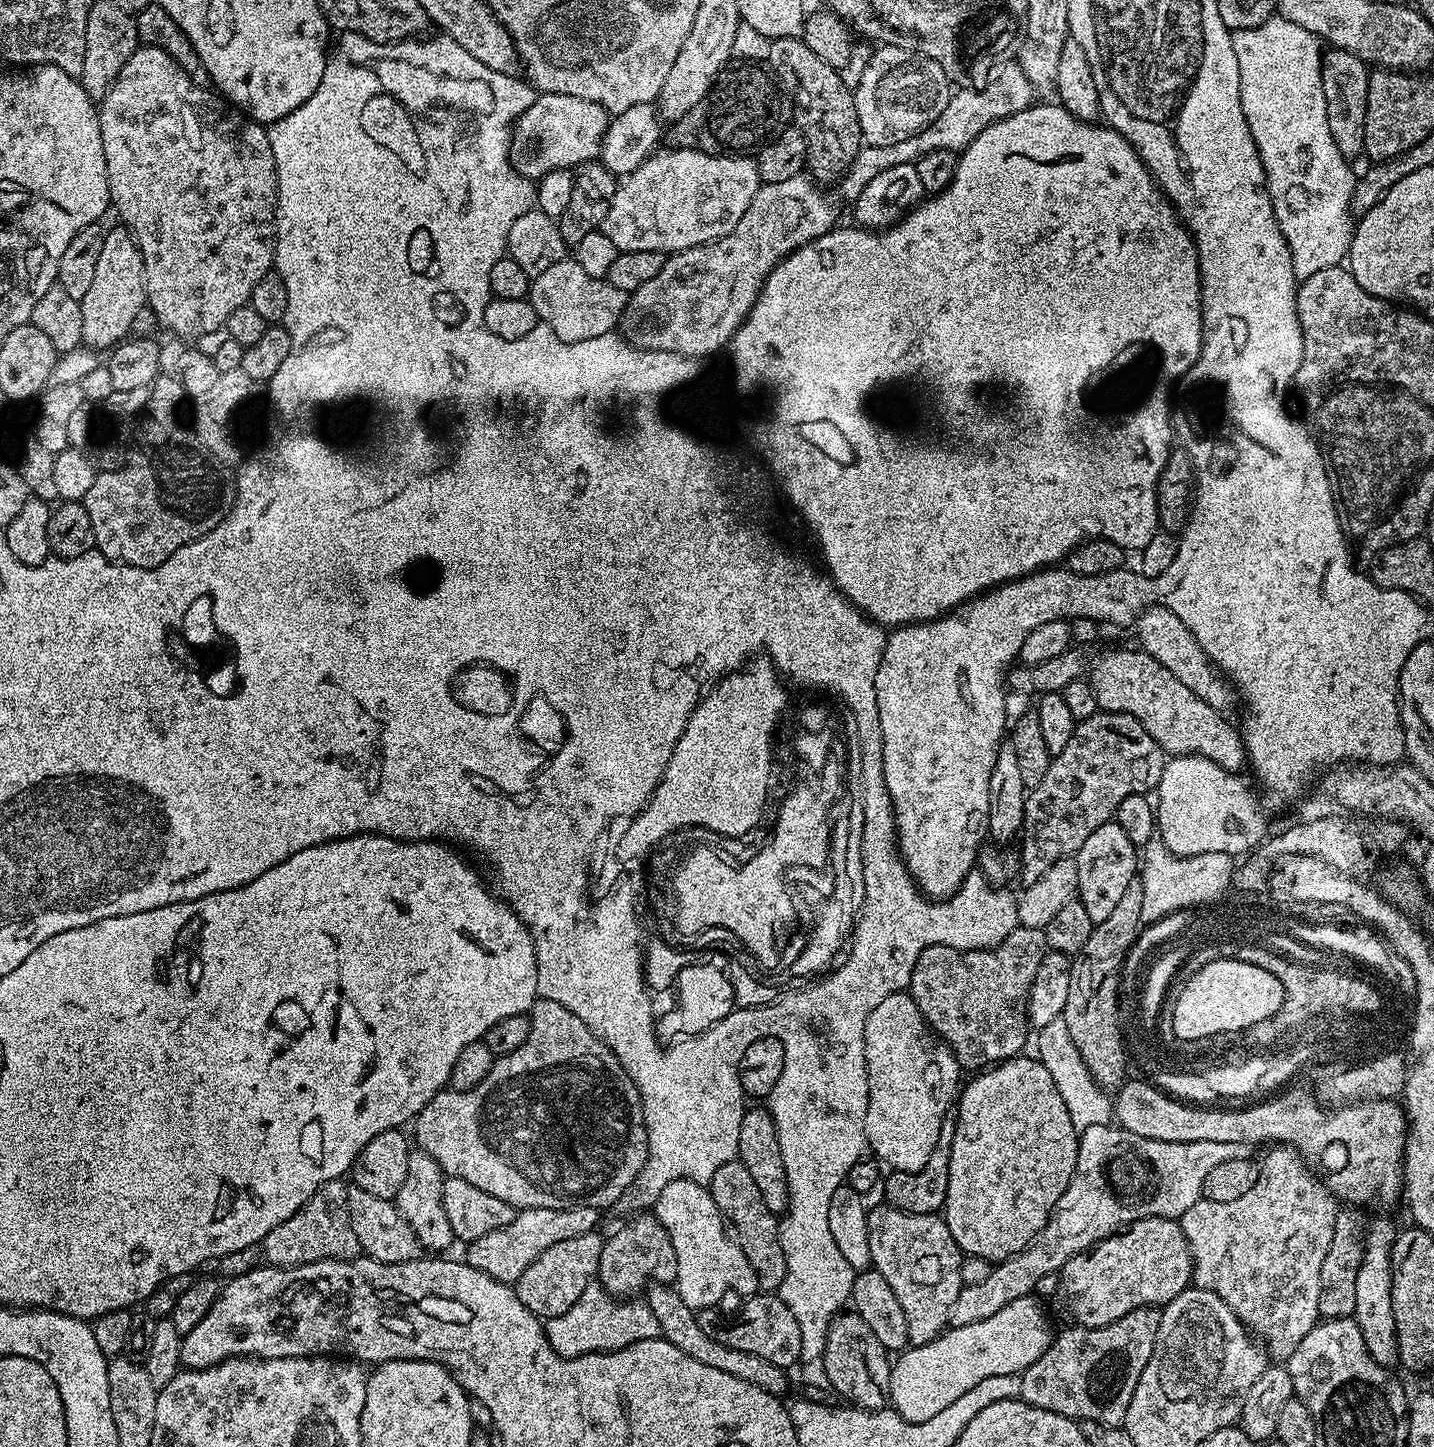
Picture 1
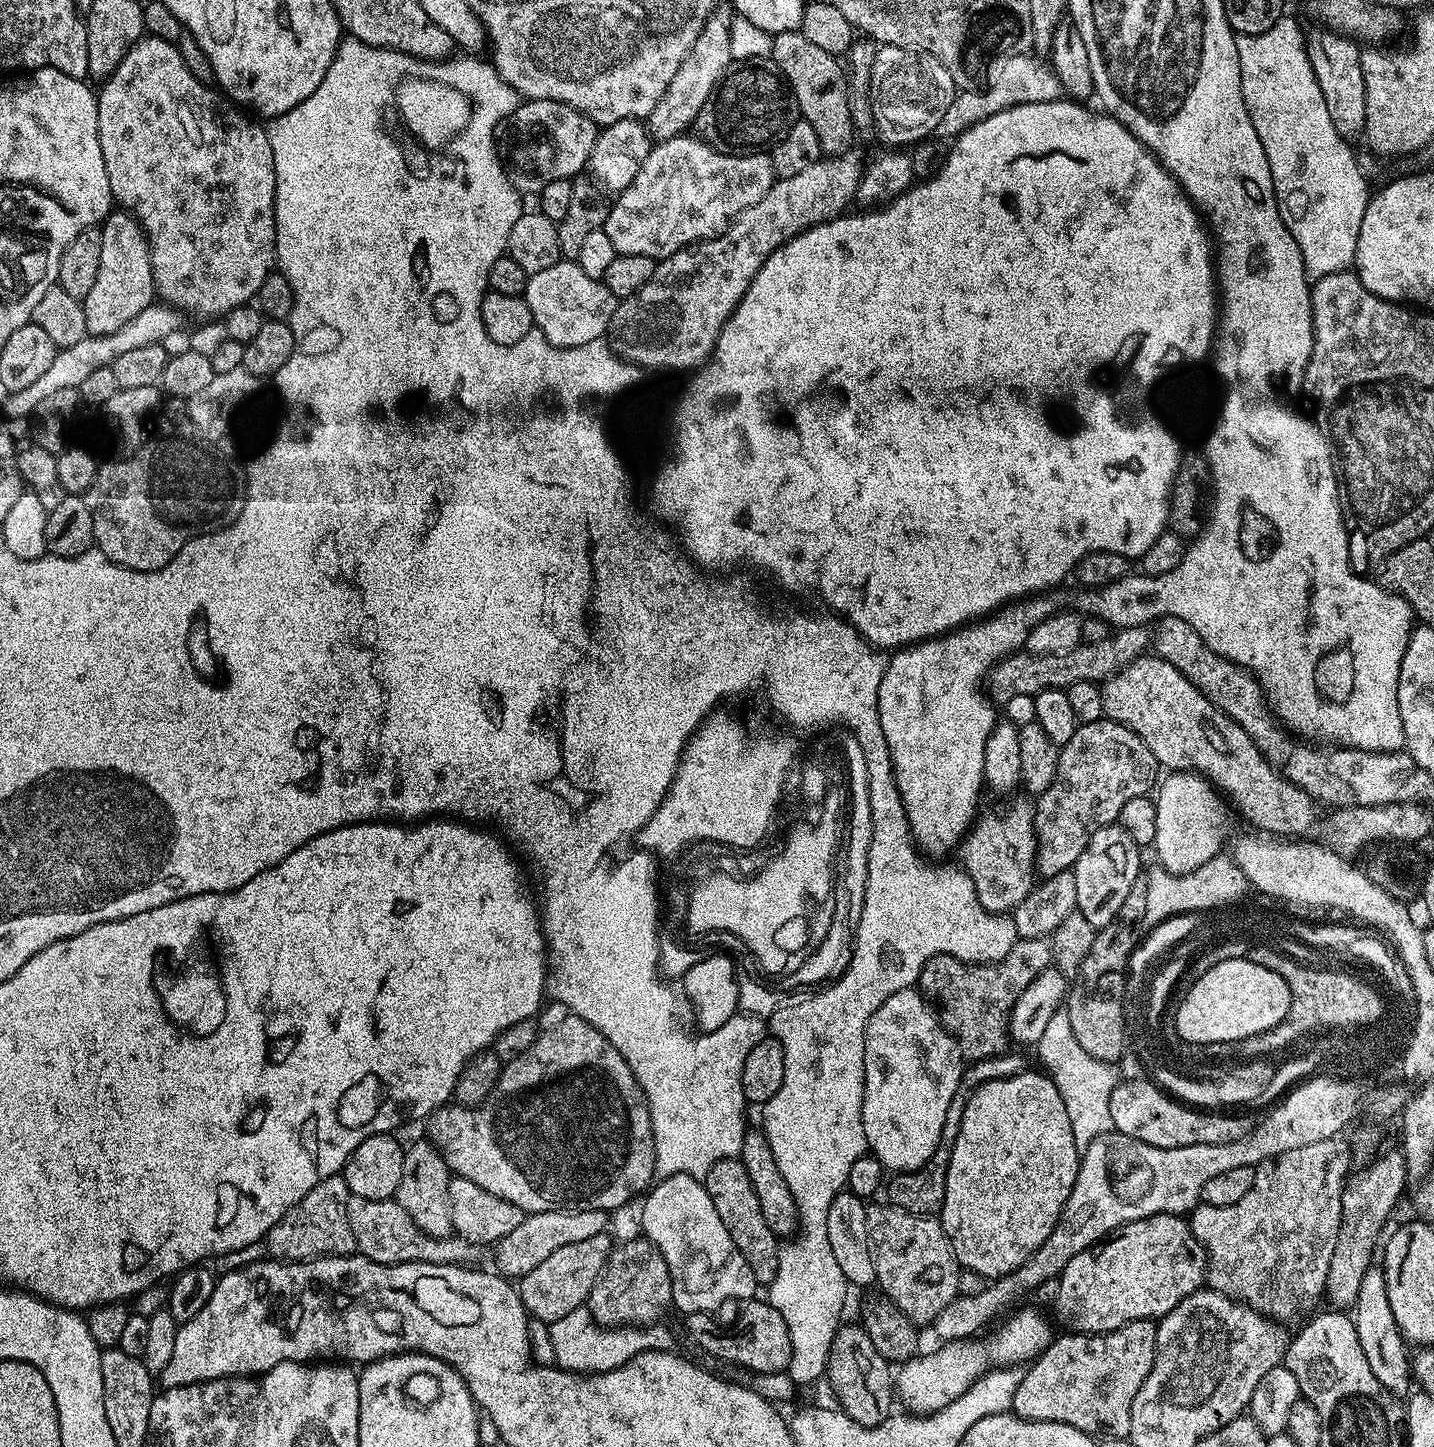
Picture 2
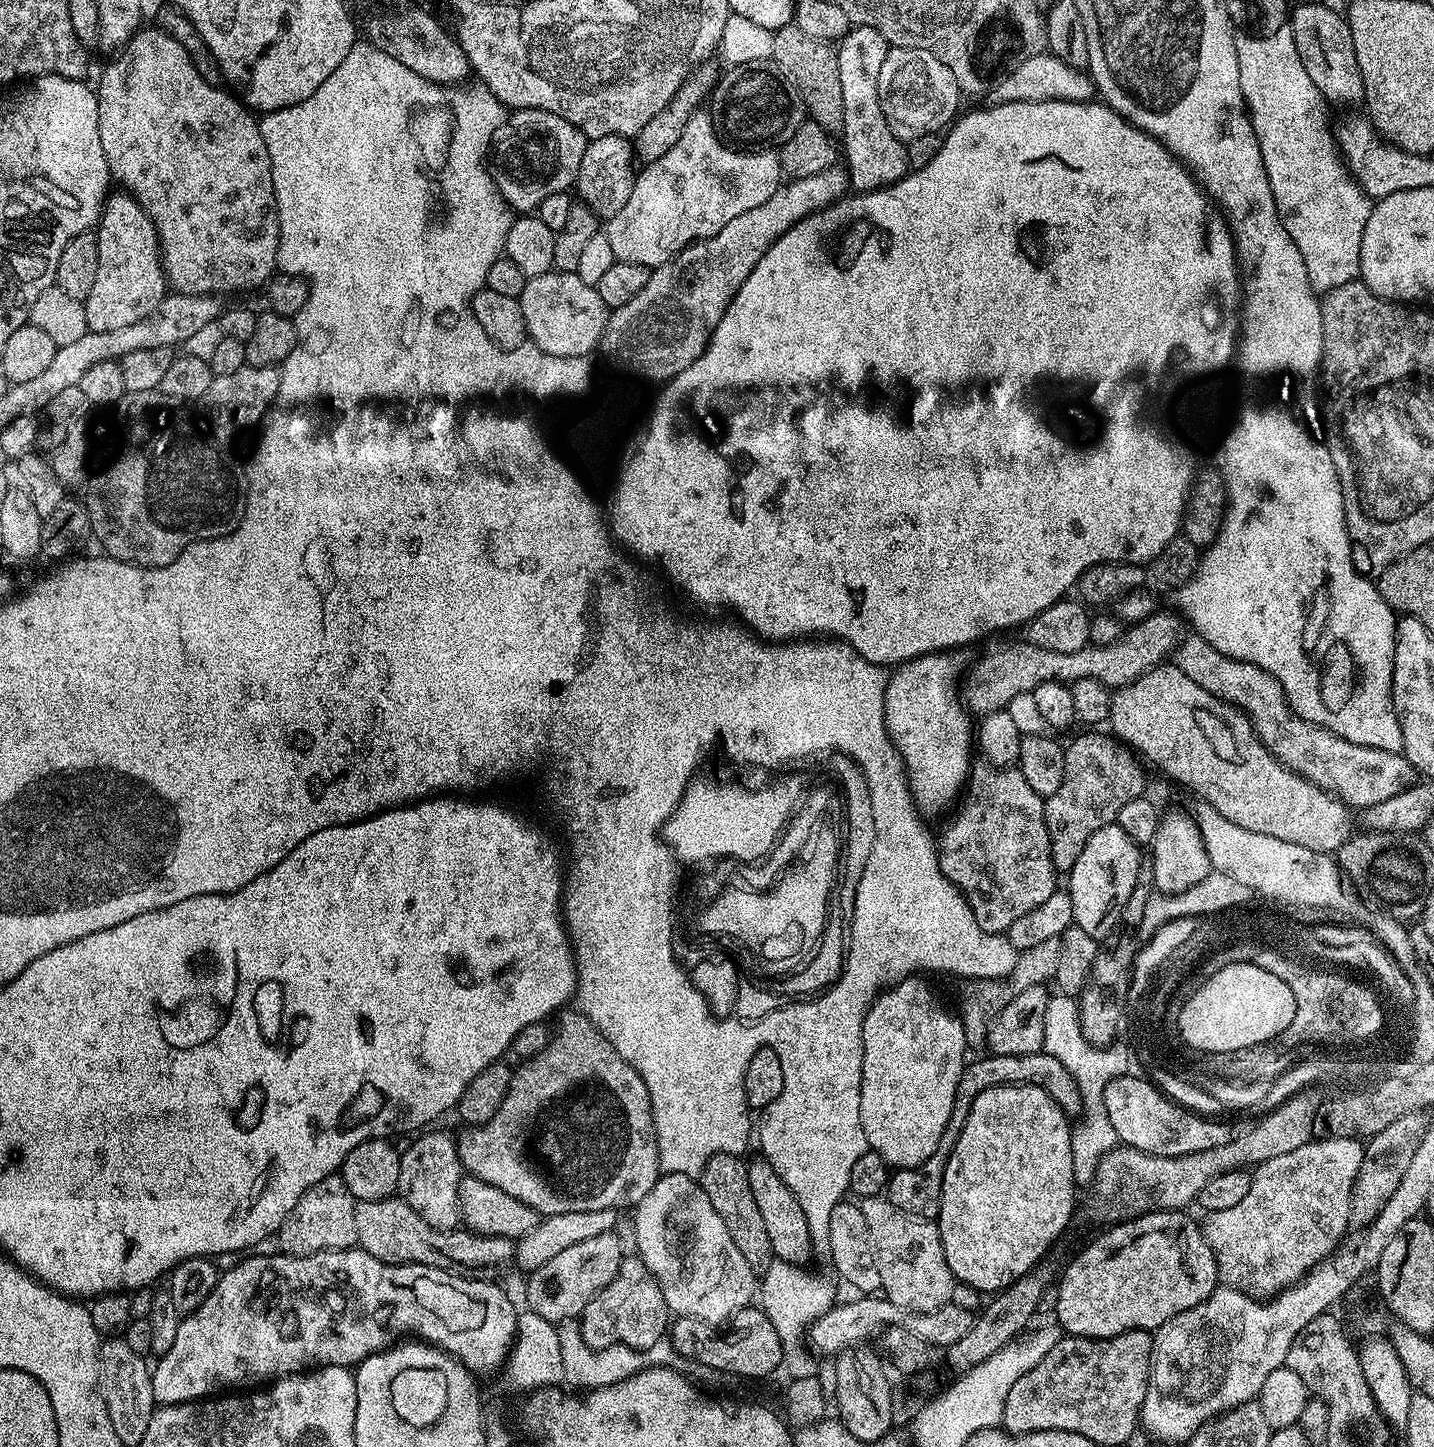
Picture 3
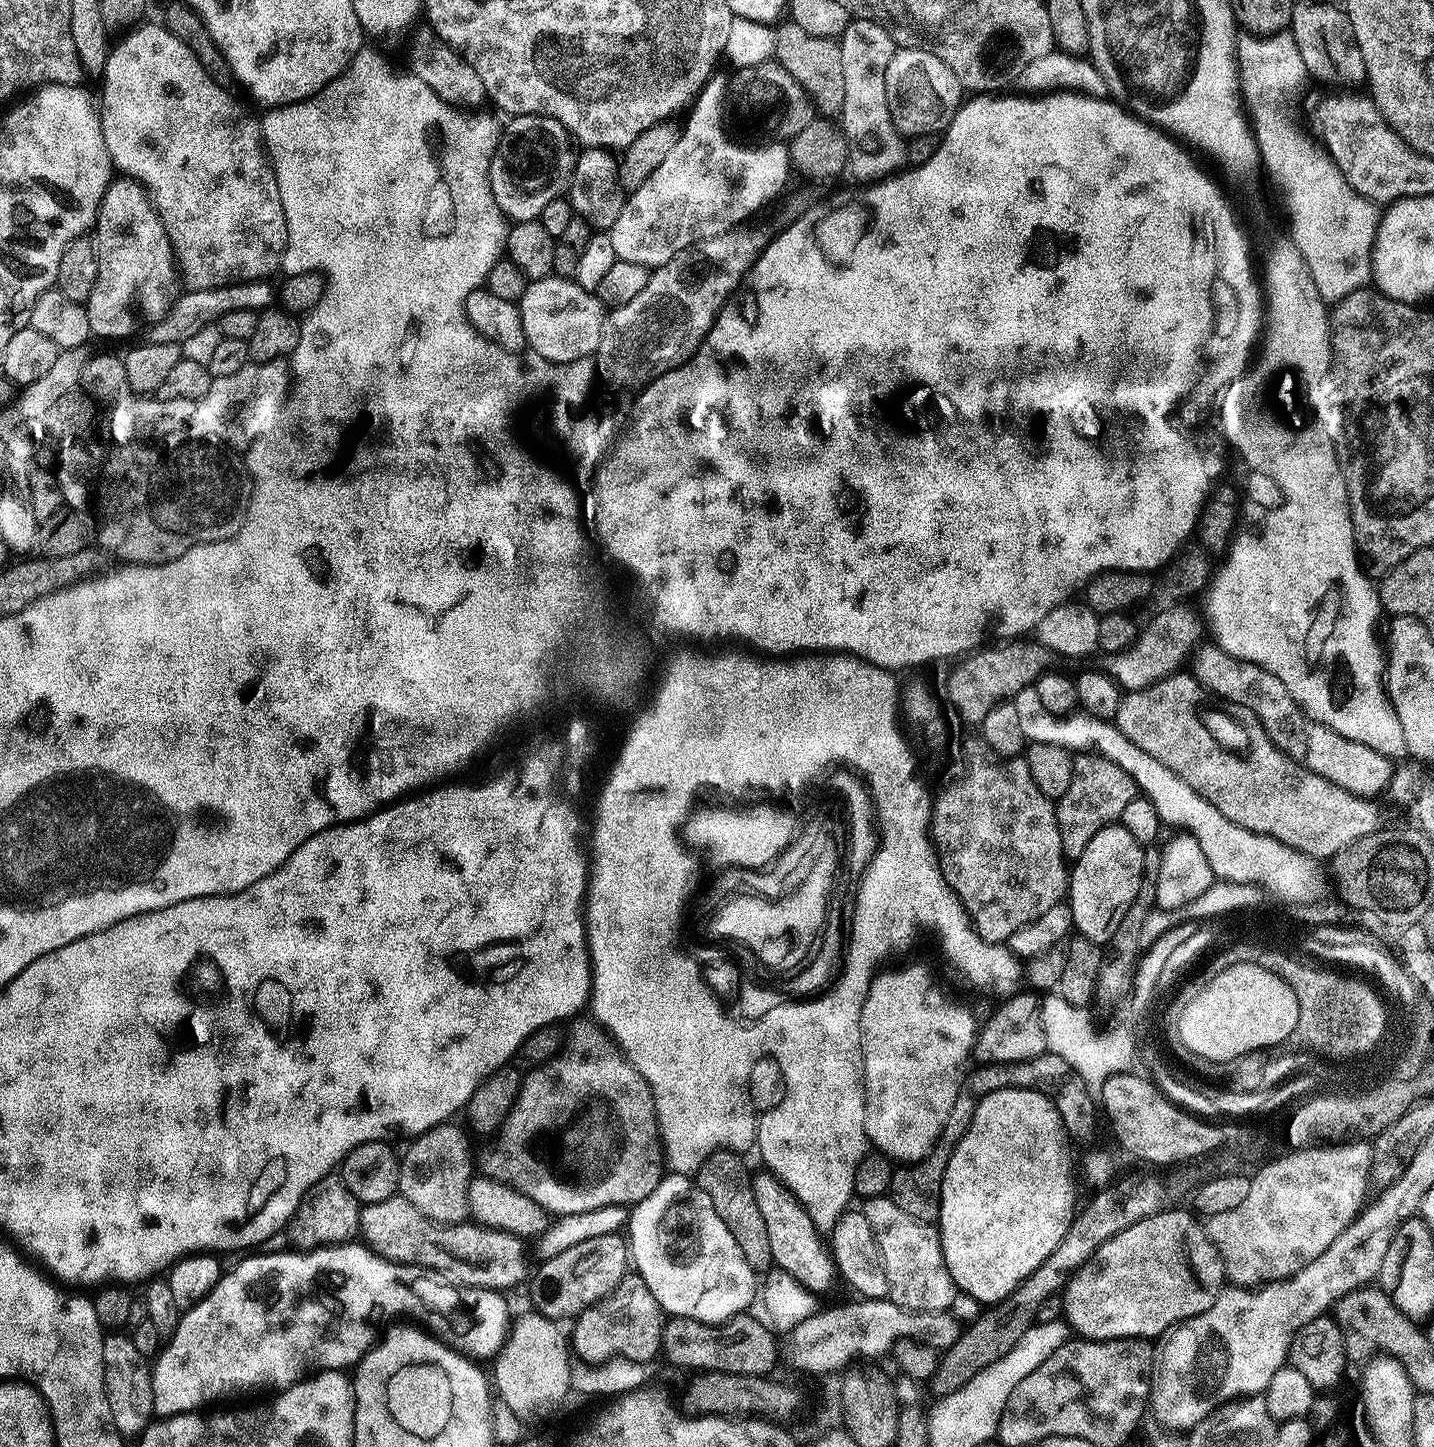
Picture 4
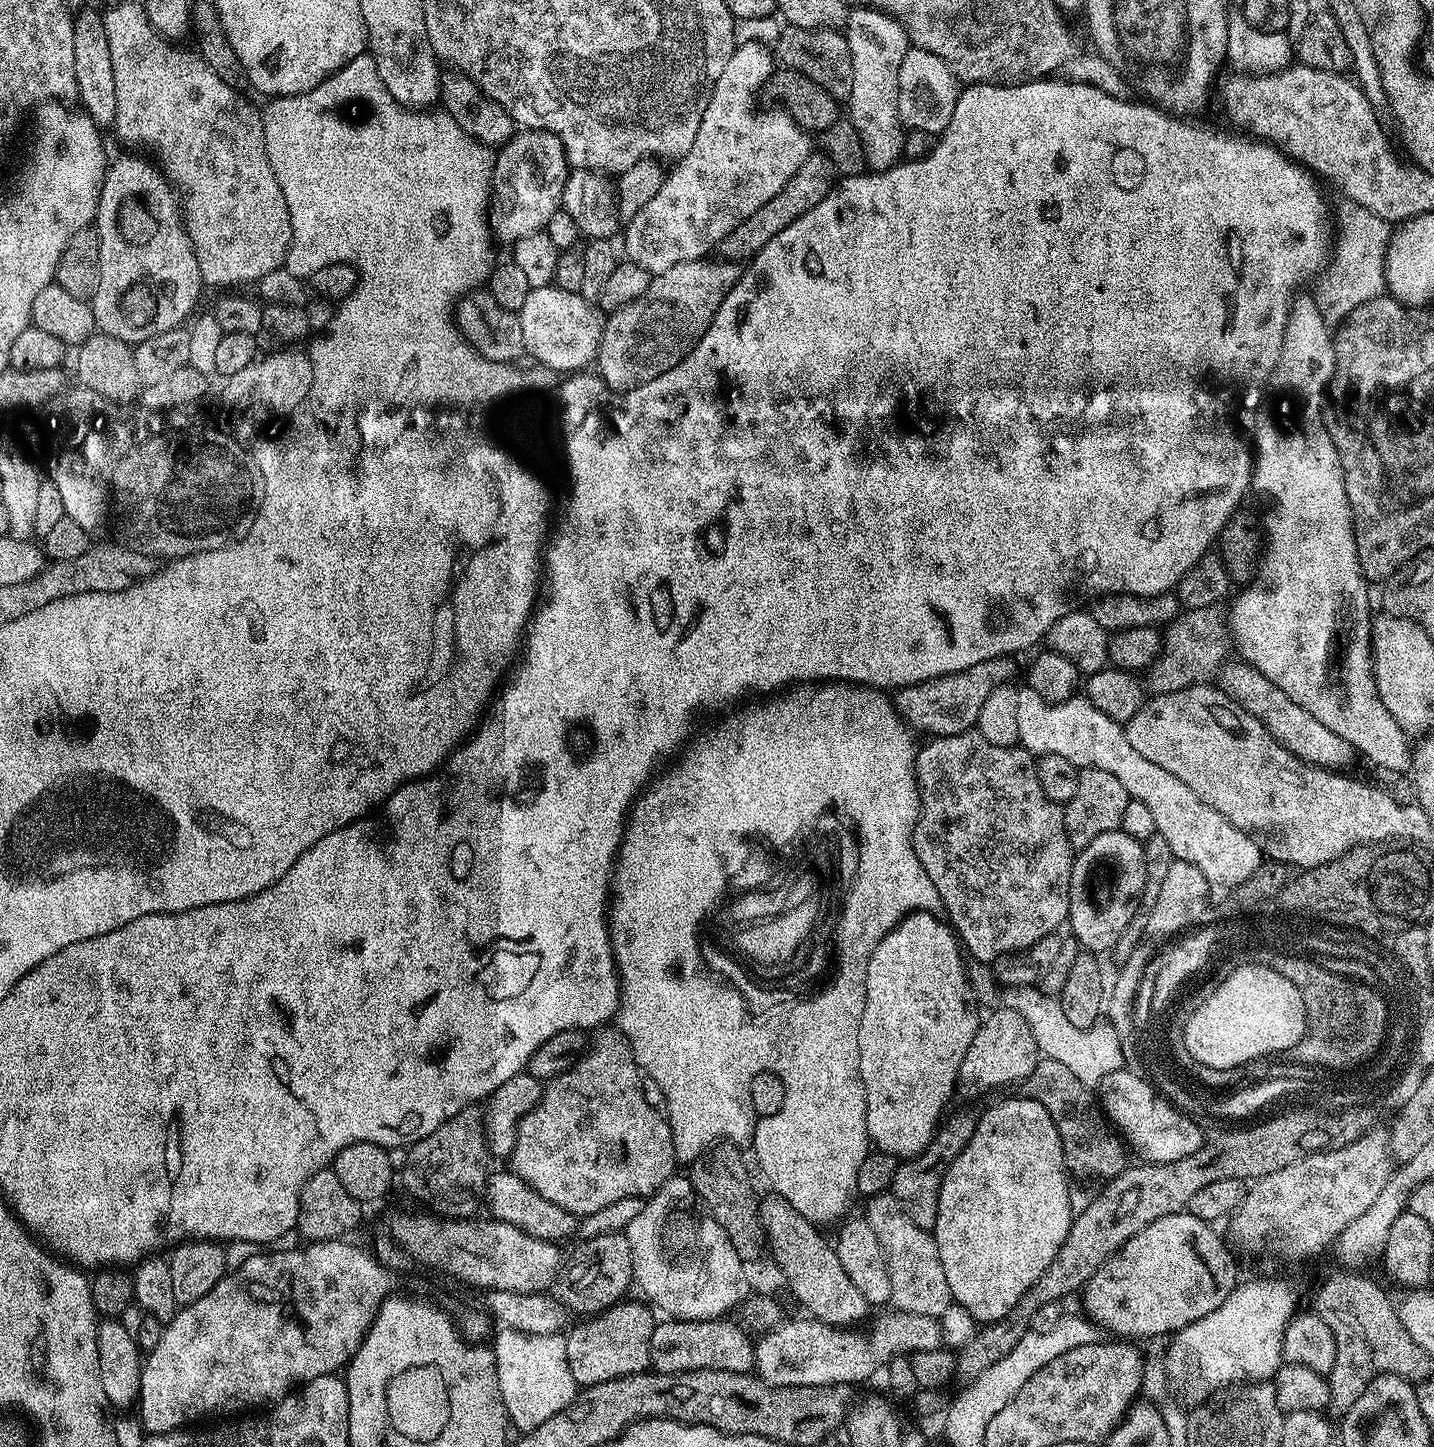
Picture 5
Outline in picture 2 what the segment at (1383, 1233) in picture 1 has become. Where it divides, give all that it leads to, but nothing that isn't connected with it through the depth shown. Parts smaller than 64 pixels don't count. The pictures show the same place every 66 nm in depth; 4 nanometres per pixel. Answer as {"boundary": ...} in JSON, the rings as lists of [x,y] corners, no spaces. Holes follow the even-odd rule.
{"boundary":[[[1371,1266],[1362,1278],[1354,1307],[1354,1319],[1358,1330],[1358,1342],[1362,1345],[1362,1354],[1366,1354],[1366,1363],[1374,1373],[1374,1378],[1384,1389],[1397,1398],[1409,1395],[1410,1387],[1410,1348],[1404,1335],[1394,1322],[1394,1314],[1390,1314],[1390,1298],[1386,1298],[1386,1278],[1384,1269]]]}

